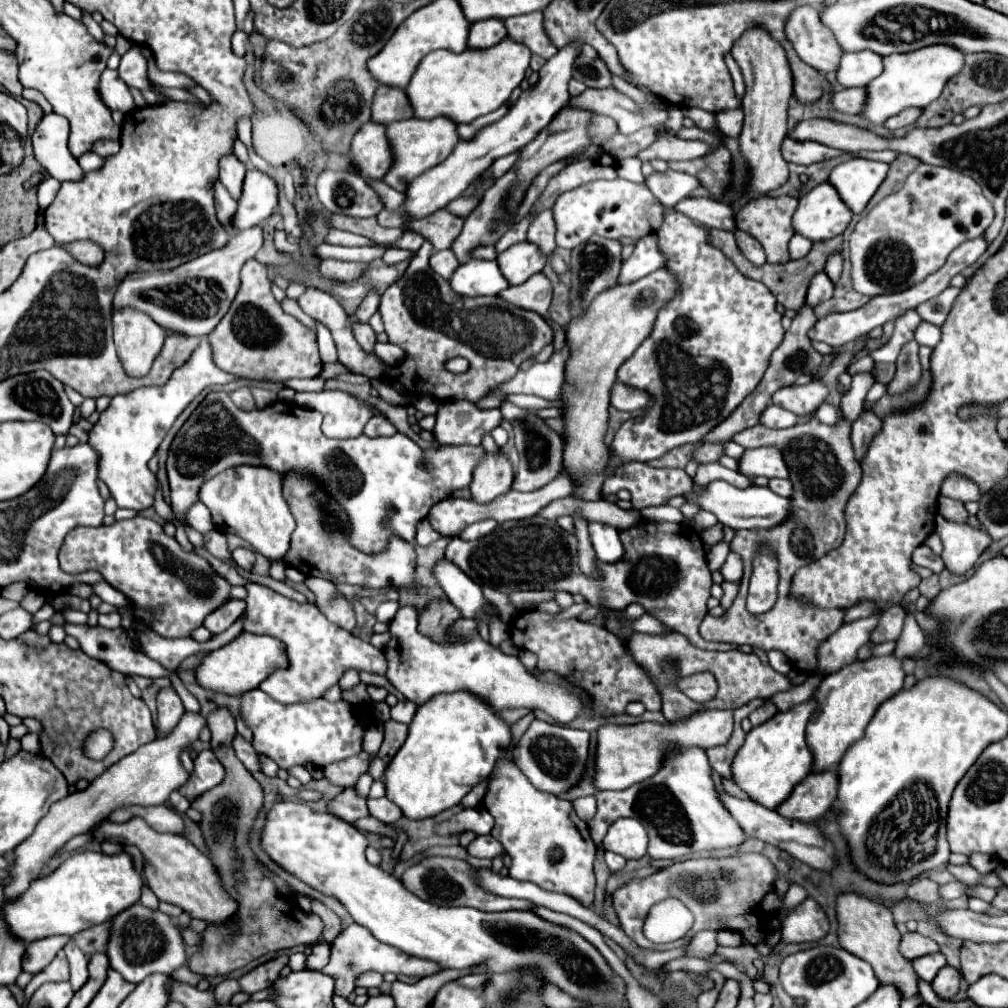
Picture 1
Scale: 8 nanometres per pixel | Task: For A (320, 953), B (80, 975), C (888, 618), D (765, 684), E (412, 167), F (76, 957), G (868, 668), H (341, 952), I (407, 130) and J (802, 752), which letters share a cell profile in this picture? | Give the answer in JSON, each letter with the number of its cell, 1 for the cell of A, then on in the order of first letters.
{"A":1,"B":2,"C":3,"D":4,"E":5,"F":2,"G":6,"H":7,"I":5,"J":8}

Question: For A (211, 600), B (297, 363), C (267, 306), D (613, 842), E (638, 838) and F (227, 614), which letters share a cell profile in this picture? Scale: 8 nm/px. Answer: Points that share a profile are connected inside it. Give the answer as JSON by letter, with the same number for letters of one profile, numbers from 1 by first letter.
{"A":1,"B":2,"C":2,"D":3,"E":3,"F":4}

